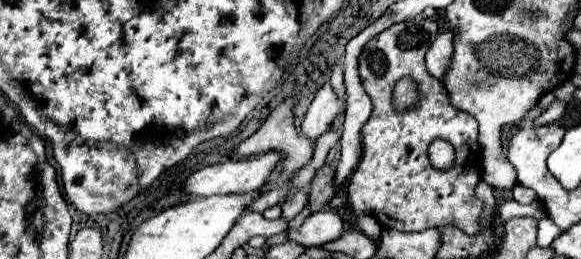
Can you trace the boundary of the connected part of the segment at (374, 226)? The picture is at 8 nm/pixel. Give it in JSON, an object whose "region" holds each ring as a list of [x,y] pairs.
{"region":[[[360,217],[358,219],[358,229],[362,233],[366,233],[368,237],[380,237],[380,231],[382,231],[380,223],[374,217]]]}

